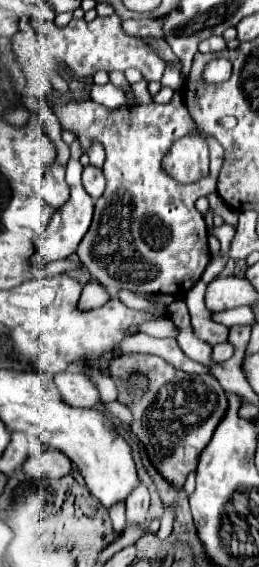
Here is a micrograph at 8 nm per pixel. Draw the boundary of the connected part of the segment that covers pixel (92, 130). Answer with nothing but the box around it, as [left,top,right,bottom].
[52,90,224,294]

